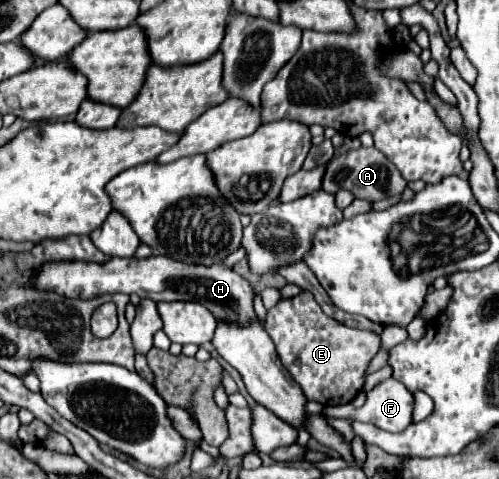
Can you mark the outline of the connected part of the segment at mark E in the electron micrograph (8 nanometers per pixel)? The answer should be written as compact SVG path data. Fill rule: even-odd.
M300 292L294 298L280 300L266 314L264 330L276 344L276 352L300 384L308 400L324 406L348 404L364 386L364 376L370 360L380 350L380 336L368 330L348 328L338 320L326 316L310 292Z

